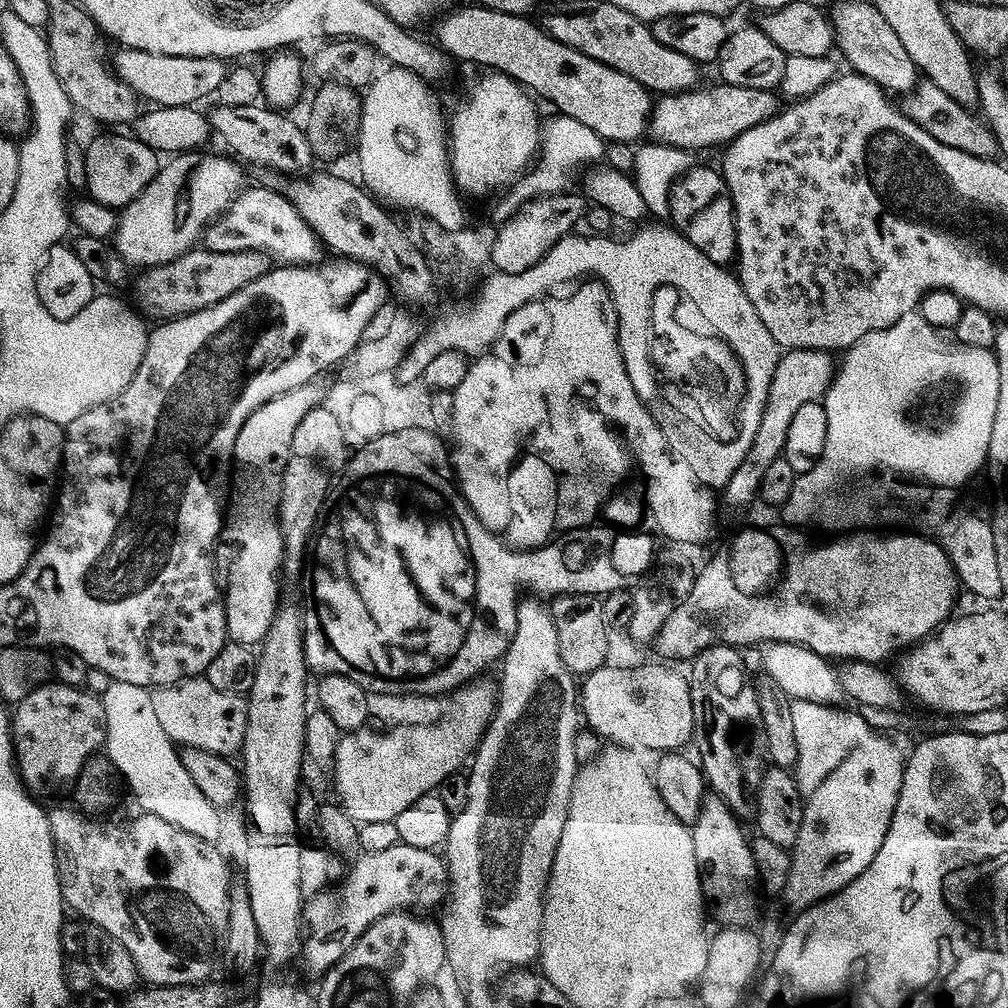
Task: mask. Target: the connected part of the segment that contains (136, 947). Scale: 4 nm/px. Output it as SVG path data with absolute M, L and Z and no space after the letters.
M56 808L48 812L50 822L50 834L54 842L56 851L56 869L60 875L60 893L64 895L64 903L69 909L72 908L80 916L85 916L88 924L97 924L106 934L114 934L126 950L130 950L130 958L140 971L141 981L152 986L165 984L166 986L182 986L183 984L202 984L213 975L216 968L216 958L218 962L218 949L227 934L227 914L229 913L230 902L228 901L228 891L234 879L233 873L228 873L228 864L224 861L224 856L215 847L211 840L199 840L194 834L166 822L166 818L158 818L158 814L150 814L141 811L140 816L132 820L132 832L123 832L120 828L103 828L99 824L99 819L85 814L80 808Z

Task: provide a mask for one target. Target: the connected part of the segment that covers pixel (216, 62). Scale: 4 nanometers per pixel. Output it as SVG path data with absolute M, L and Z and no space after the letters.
M121 47L120 53L110 60L111 71L118 79L133 89L141 101L149 100L149 105L159 107L186 107L195 105L195 100L211 97L218 90L218 82L226 78L229 65L219 56L175 56L174 54L154 54L137 48Z

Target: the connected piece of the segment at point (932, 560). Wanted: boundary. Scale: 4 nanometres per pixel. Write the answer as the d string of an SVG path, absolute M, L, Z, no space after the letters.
M792 526L784 528L744 528L736 532L729 542L728 548L720 548L708 560L708 565L695 573L692 589L684 599L675 605L678 611L688 612L688 658L696 655L702 648L708 648L715 642L723 642L733 646L759 645L761 642L782 640L798 643L808 647L825 658L840 660L870 660L882 662L883 659L903 646L915 642L927 634L933 633L945 620L953 615L952 607L956 604L956 591L962 585L950 558L935 539L927 540L916 532L860 532L864 530L848 530L845 536L832 536L829 540L811 540L803 536L803 531Z

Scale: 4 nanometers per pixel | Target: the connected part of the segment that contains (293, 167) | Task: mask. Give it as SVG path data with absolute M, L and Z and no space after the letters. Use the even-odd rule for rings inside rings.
M262 104L250 106L226 107L217 105L208 119L213 133L226 140L227 146L234 151L233 155L241 161L248 161L286 176L301 175L314 162L308 136L303 127L292 119L286 118L281 111ZM263 106L263 107L262 107ZM244 159L244 160L243 160Z

